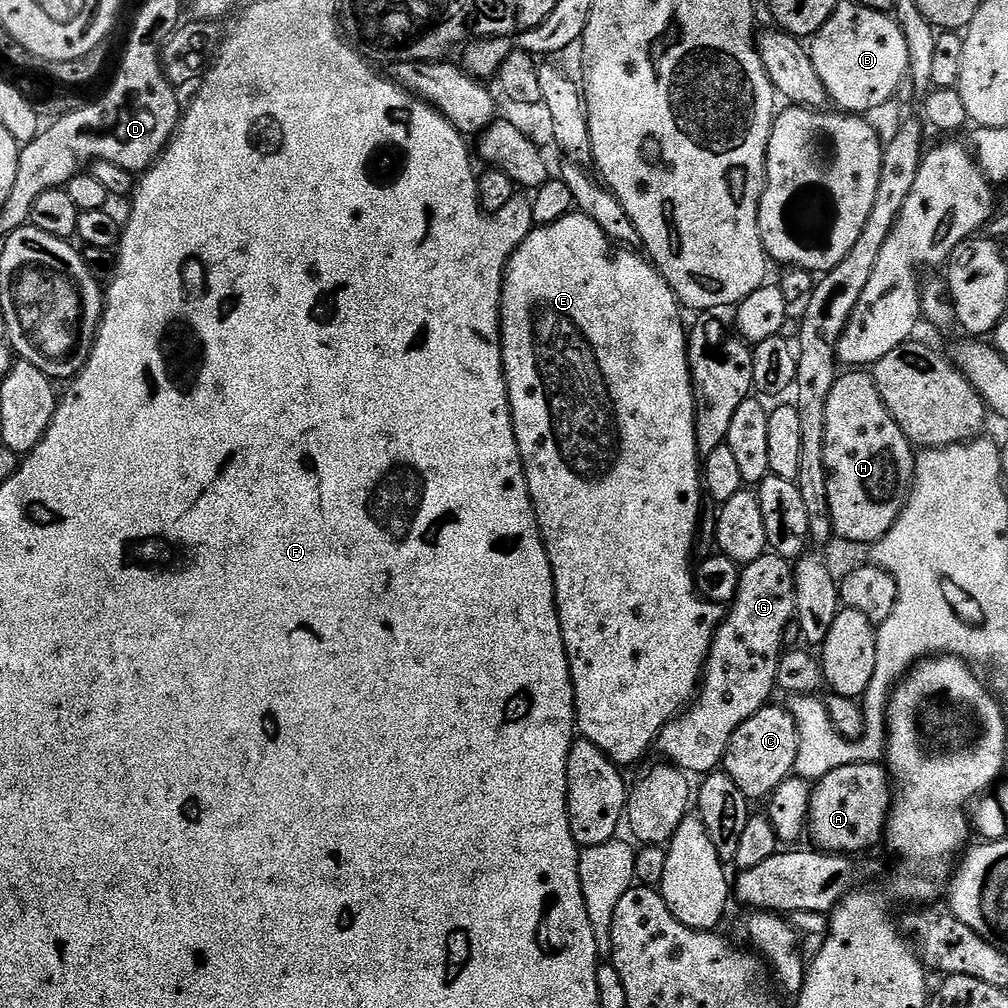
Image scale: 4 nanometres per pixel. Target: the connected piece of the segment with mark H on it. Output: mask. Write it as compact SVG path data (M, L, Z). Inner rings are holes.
M848 370L837 375L834 390L826 402L826 438L824 439L824 461L828 471L828 497L832 530L837 537L852 544L871 546L879 542L894 526L912 492L912 479L916 473L917 453L906 434L894 422L890 410L882 402L871 375L864 370Z

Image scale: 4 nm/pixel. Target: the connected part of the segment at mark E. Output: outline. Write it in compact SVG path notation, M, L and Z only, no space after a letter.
M573 210L573 211L571 211L571 212L569 212L569 213L568 213L568 215L566 215L566 216L563 216L563 217L562 217L562 218L558 218L558 222L550 222L550 223L549 223L549 224L542 224L542 225L539 225L539 226L536 226L536 227L533 227L533 229L532 229L532 233L531 233L531 234L529 234L529 236L528 236L528 237L527 237L527 238L526 238L526 239L524 239L524 241L523 241L523 242L521 242L521 243L520 243L520 245L519 245L519 246L517 246L517 247L516 247L516 249L515 249L515 250L514 250L514 254L513 254L513 255L512 255L512 257L510 257L510 258L509 258L509 259L508 259L508 265L506 265L506 267L505 267L505 268L504 268L504 285L503 285L503 286L502 286L502 296L501 296L501 298L500 298L500 341L501 341L501 342L502 342L502 362L503 362L503 363L504 363L504 377L505 377L505 378L506 378L506 386L507 386L507 387L508 387L508 405L509 405L509 406L510 406L510 410L511 410L511 411L512 411L512 425L513 425L513 426L514 426L514 434L515 434L515 435L516 435L516 441L517 441L517 442L518 442L518 450L519 450L519 451L520 451L520 457L521 457L521 458L522 458L522 462L523 462L523 463L524 463L524 473L525 473L525 474L526 474L526 482L527 482L527 483L528 483L528 496L529 496L529 498L530 498L530 499L531 499L531 500L532 500L532 505L533 505L533 506L534 506L534 514L535 514L535 515L536 515L536 521L537 521L537 522L538 522L538 526L539 526L539 527L540 527L540 537L541 537L541 538L542 538L542 539L543 539L543 540L544 540L544 545L545 545L545 546L546 546L546 550L547 550L547 551L548 551L548 557L549 557L549 558L550 558L550 566L551 566L551 567L552 567L552 573L553 573L553 574L554 574L554 586L555 586L555 587L556 587L556 609L557 609L557 610L558 610L558 619L559 619L559 620L560 620L560 625L561 625L561 626L562 626L562 638L563 638L563 639L564 639L564 645L565 645L565 646L566 646L566 658L567 658L567 659L568 659L568 665L569 665L569 666L570 666L570 674L571 674L571 675L572 675L572 685L573 685L573 686L574 686L574 698L575 698L575 699L576 699L576 727L577 727L577 729L578 729L578 732L579 732L579 735L580 735L580 736L581 736L581 737L583 737L583 739L585 739L585 740L589 740L589 741L590 741L590 742L594 742L594 746L598 746L598 750L602 750L602 751L603 751L603 752L604 752L604 753L606 753L606 755L607 755L607 756L609 756L609 757L610 757L610 758L611 758L611 760L613 760L613 761L614 761L614 763L615 763L615 764L616 764L616 765L618 765L618 766L625 766L625 765L624 765L624 764L632 764L632 763L634 763L634 762L635 762L635 760L640 760L640 759L642 759L642 758L643 758L643 756L644 756L644 751L646 751L646 750L647 750L647 748L649 748L649 749L651 749L651 748L652 748L652 747L653 747L653 745L655 745L655 742L656 742L656 737L657 737L657 736L659 736L659 735L660 735L660 732L661 732L661 731L662 731L662 730L663 730L663 729L664 729L664 727L665 727L665 726L667 726L667 724L668 724L668 723L670 723L670 721L671 721L671 720L674 720L674 719L676 719L676 717L677 717L677 716L679 716L679 715L680 715L680 713L681 713L681 712L683 712L683 711L685 711L685 709L687 709L687 707L688 707L688 705L689 705L689 704L690 704L690 703L691 703L691 702L692 702L692 700L693 700L693 698L694 698L694 697L695 697L695 695L696 695L696 693L697 693L697 691L698 691L698 689L699 689L699 686L700 686L700 678L701 678L701 676L702 676L702 675L703 675L703 669L704 669L704 663L705 663L705 661L707 661L707 660L708 660L708 650L709 650L709 646L710 646L710 645L711 645L711 644L712 644L712 635L714 635L714 634L715 634L715 632L716 632L716 628L717 628L717 627L718 627L718 626L719 626L719 625L720 625L720 621L721 621L721 619L722 619L722 608L721 608L721 605L719 605L719 604L711 604L711 603L710 603L710 602L709 602L709 601L708 601L708 600L703 600L703 598L701 598L701 597L700 597L700 596L699 596L699 595L698 595L698 593L696 593L696 583L695 583L695 577L694 577L694 559L693 559L693 560L692 560L692 548L693 548L693 552L694 552L694 547L695 547L695 546L696 546L696 545L697 545L697 542L698 542L698 529L699 529L699 526L700 526L700 518L701 518L701 515L702 515L702 509L700 509L700 496L701 496L701 500L702 500L702 458L701 458L701 457L700 457L700 455L699 455L699 454L698 454L698 446L697 446L697 445L696 445L696 435L695 435L695 434L694 434L694 410L695 410L695 409L696 409L696 407L695 407L695 406L694 406L694 394L693 394L693 393L692 393L692 375L691 375L691 374L690 374L690 366L689 366L689 365L688 365L688 332L687 332L687 331L686 331L686 324L685 324L685 328L684 328L684 324L683 324L683 322L682 322L682 321L680 321L680 312L681 312L681 313L682 313L682 305L681 305L681 303L680 303L680 301L679 301L679 300L677 300L677 298L676 298L676 296L675 296L675 294L673 294L673 293L672 293L672 287L671 287L671 286L670 286L670 285L668 285L668 284L667 284L667 282L666 282L666 281L665 281L665 280L664 280L664 278L663 278L663 276L661 276L661 274L660 274L660 271L658 271L658 270L657 270L657 268L656 268L656 265L655 265L655 264L653 264L653 263L651 263L651 262L649 262L649 261L648 261L648 260L647 260L647 259L645 259L645 257L644 257L644 256L643 256L643 255L640 255L640 256L641 256L641 257L640 257L640 256L636 256L636 255L640 255L640 254L637 254L637 253L636 253L636 252L635 252L635 251L632 251L632 250L629 250L629 249L627 249L627 248L621 248L621 247L619 247L619 246L617 246L617 245L615 245L615 244L613 244L613 243L612 243L612 240L611 240L611 238L609 238L609 236L607 236L607 235L606 235L606 234L602 234L602 229L600 229L600 227L599 227L599 226L598 226L598 222L594 222L594 218L586 218L586 214L582 214L582 213L581 213L581 212L577 212L577 211L575 211L575 210Z

